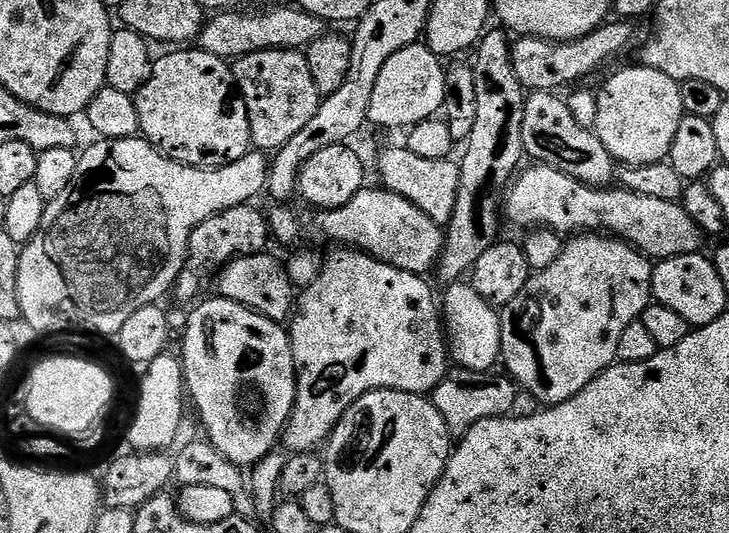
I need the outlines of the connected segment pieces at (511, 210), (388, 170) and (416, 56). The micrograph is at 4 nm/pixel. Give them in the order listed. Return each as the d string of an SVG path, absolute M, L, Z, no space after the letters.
M545 164L525 167L506 193L506 220L523 230L551 228L557 234L611 234L625 240L653 261L694 254L703 249L706 237L686 214L683 203L642 198L619 186L592 188Z
M400 146L386 149L376 168L380 171L379 183L388 191L406 198L406 202L414 202L414 206L418 206L418 210L425 212L435 224L446 226L450 222L458 199L460 165L455 159L420 158L406 146Z
M417 42L398 50L386 66L382 66L382 74L378 74L378 83L374 85L374 95L370 97L370 110L368 111L368 124L377 124L380 128L404 128L411 130L420 123L431 121L444 106L447 94L447 74L441 57L434 55L427 43Z

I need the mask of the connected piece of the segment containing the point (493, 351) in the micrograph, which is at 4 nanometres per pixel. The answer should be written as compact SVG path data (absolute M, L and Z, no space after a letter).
M452 283L444 291L446 292L444 296L442 294L441 313L451 361L463 371L491 371L501 357L499 311L493 305L486 303L469 283Z

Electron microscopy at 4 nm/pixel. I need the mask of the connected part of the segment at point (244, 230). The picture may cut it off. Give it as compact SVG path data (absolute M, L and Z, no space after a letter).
M255 203L234 206L230 210L222 210L214 214L214 218L206 218L202 226L190 234L188 257L184 260L184 269L176 279L174 296L180 300L195 301L204 283L211 281L229 260L237 260L240 256L258 256L265 251L270 241L270 225L267 215L256 209Z

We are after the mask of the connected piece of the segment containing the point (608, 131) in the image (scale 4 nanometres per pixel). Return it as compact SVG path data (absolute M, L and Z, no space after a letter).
M643 66L624 68L598 88L596 137L613 160L624 166L646 166L667 161L674 134L684 117L681 81Z

